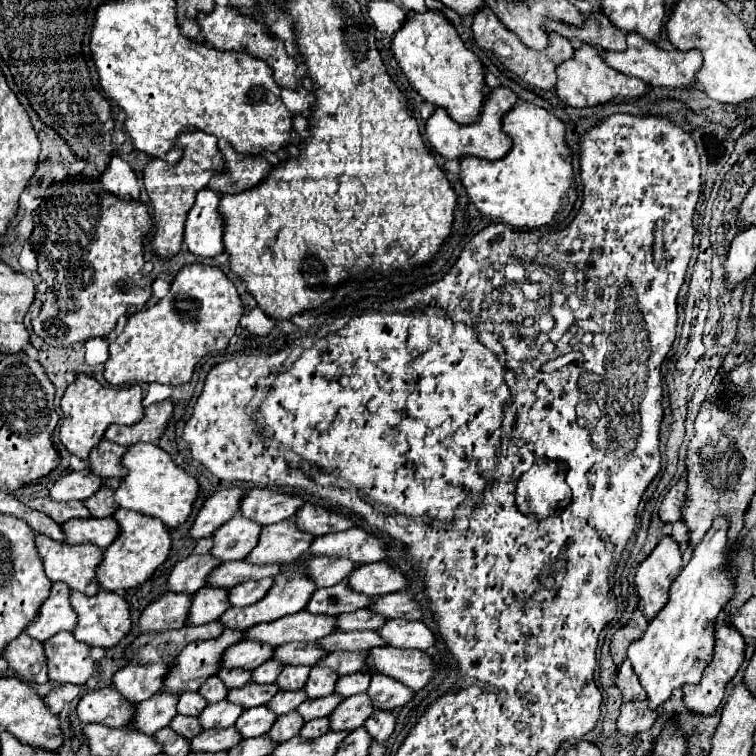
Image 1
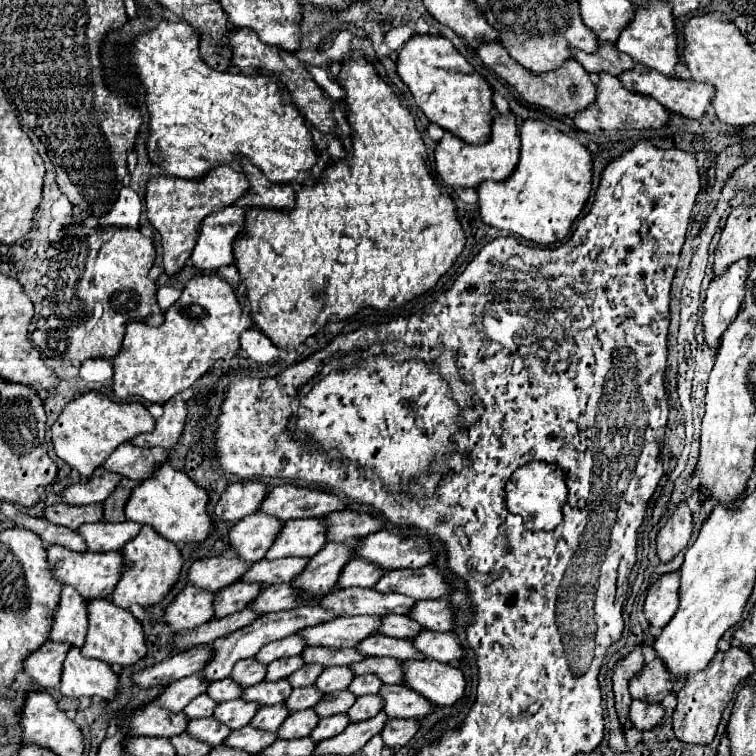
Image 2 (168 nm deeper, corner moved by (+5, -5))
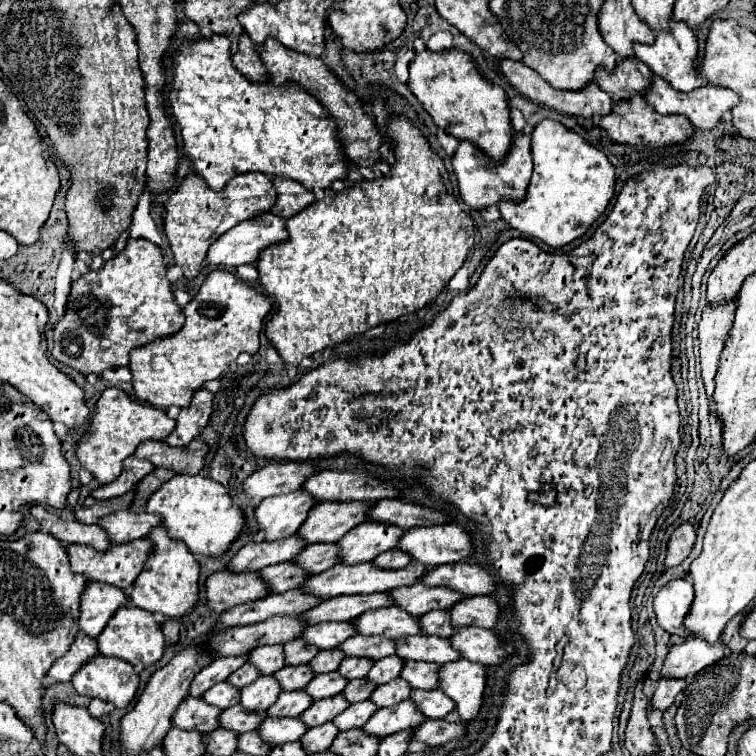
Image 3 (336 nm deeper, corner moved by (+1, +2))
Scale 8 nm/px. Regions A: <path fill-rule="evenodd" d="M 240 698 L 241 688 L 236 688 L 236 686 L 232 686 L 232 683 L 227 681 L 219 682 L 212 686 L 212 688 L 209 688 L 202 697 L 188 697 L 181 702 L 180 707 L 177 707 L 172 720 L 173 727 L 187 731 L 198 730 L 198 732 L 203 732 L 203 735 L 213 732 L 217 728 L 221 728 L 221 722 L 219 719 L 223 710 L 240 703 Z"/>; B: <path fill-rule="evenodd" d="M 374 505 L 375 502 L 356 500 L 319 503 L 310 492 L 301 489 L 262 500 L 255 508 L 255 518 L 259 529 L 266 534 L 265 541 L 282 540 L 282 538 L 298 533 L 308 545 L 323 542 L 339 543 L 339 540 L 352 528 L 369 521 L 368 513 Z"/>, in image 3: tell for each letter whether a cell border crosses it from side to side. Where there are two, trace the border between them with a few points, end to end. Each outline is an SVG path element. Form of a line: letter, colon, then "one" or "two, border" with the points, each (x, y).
A: two, border (201, 698), (212, 705), (222, 710)
B: two, border (319, 503), (308, 512), (297, 532)

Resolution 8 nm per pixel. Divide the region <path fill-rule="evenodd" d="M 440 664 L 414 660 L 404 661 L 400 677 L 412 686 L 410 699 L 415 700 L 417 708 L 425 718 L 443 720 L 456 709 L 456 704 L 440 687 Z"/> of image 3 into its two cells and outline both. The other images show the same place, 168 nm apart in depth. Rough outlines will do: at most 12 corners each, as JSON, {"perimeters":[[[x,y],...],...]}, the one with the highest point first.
{"perimeters":[[[404,661],[400,677],[417,691],[441,689],[440,664]],[[441,689],[410,699],[425,718],[443,720],[456,704]]]}

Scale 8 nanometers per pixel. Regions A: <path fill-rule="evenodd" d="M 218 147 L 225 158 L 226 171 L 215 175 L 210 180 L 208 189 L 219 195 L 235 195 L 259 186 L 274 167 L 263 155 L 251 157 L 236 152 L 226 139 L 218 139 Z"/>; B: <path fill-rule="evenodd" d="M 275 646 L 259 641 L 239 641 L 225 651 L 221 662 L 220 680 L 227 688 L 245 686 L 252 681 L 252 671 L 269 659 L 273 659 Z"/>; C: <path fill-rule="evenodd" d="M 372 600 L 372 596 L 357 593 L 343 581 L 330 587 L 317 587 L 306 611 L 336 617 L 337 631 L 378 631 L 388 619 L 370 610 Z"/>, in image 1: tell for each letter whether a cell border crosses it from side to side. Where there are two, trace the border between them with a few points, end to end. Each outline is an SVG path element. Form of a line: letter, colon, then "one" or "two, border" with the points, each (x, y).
A: one
B: two, border (222, 668), (241, 667), (251, 671)
C: two, border (369, 609), (361, 608), (355, 611), (348, 611), (340, 613), (336, 617)

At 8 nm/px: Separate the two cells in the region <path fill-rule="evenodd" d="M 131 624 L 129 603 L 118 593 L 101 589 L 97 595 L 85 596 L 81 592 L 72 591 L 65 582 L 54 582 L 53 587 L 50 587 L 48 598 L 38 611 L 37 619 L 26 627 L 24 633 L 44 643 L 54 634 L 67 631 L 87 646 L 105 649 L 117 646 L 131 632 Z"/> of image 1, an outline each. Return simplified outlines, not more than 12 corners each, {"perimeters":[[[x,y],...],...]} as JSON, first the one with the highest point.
{"perimeters":[[[54,582],[24,633],[44,643],[78,624],[72,588]],[[101,589],[71,591],[72,634],[113,648],[131,632],[129,603]]]}

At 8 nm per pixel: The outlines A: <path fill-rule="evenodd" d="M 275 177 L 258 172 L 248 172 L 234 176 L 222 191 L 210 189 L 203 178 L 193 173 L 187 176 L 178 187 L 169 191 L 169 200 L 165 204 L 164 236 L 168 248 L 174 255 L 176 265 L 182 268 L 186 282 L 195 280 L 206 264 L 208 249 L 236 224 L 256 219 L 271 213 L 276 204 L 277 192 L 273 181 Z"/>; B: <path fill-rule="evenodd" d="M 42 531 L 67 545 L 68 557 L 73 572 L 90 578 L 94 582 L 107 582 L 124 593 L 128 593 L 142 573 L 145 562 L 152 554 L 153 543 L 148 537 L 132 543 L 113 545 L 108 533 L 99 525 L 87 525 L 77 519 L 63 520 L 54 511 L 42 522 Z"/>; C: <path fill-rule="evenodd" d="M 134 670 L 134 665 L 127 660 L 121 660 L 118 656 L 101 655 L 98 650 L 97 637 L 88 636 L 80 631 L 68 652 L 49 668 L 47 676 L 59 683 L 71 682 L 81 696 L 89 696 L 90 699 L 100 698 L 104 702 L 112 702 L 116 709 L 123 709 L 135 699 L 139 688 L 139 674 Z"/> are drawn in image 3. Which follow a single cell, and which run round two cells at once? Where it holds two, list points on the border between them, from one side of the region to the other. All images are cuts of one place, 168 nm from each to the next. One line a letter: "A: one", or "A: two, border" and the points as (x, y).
A: one
B: two, border (67, 545), (71, 543), (85, 544), (97, 551), (105, 551), (113, 545)
C: two, border (98, 653), (71, 678), (71, 681)

